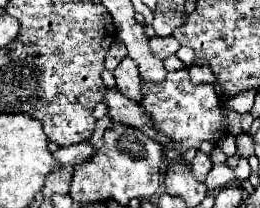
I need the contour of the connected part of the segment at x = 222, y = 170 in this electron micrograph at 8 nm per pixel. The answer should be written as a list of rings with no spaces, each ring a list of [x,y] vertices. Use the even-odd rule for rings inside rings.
[[[213,165],[211,173],[205,177],[205,185],[213,191],[213,189],[223,189],[227,183],[231,183],[235,179],[233,169],[229,169],[227,165]]]

